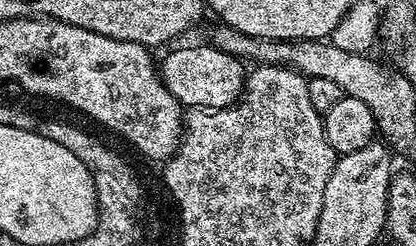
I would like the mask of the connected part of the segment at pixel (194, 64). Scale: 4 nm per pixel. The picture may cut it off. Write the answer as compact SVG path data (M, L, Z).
M217 45L209 46L210 47L175 46L173 49L170 49L175 49L175 51L168 52L163 59L160 59L162 83L168 91L172 93L172 97L176 97L176 101L182 104L183 108L208 107L217 109L220 107L230 107L234 103L237 103L242 97L242 89L246 85L246 77L248 74L247 64L234 55L229 55L227 51L222 51Z

